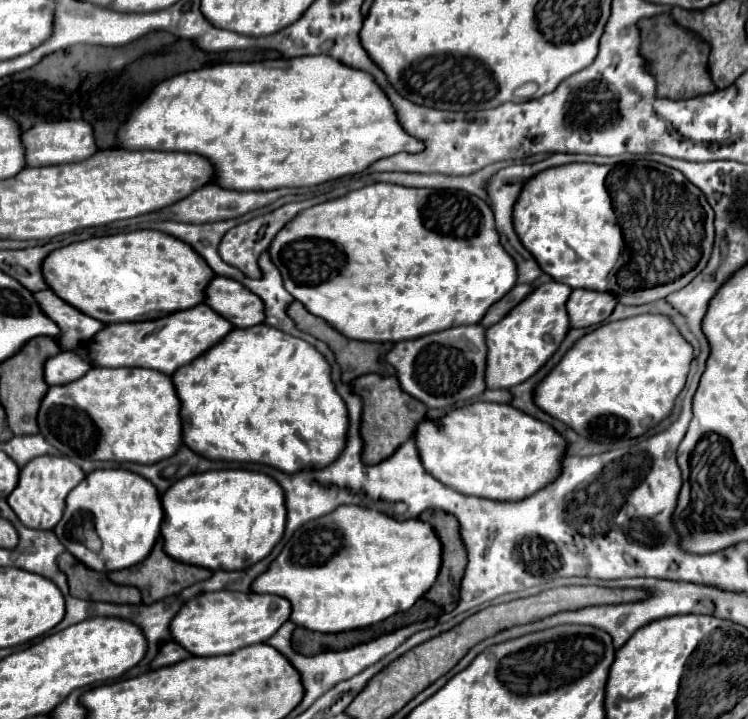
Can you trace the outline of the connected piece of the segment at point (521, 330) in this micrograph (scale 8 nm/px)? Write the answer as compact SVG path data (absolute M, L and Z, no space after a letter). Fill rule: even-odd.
M547 281L533 289L529 297L521 301L499 325L491 325L491 329L485 331L485 343L487 343L487 367L485 367L485 381L487 389L509 389L513 385L523 383L529 379L561 345L569 331L569 317L565 303L571 295L571 287Z

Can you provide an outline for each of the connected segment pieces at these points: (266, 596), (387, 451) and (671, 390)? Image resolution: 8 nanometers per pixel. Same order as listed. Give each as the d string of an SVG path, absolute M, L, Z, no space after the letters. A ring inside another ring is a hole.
M213 591L193 597L183 605L183 609L171 621L171 633L177 643L199 657L225 655L241 647L263 643L279 631L279 627L289 619L291 603L279 595L271 593L241 593L241 591Z
M369 373L351 381L351 387L353 387L353 393L359 395L363 401L363 411L361 411L363 463L375 465L391 457L391 453L395 453L395 449L411 437L415 425L425 417L425 407L419 399L411 397L399 387L397 377L381 377L381 375Z
M635 315L635 317L629 317L629 319L623 319L623 321L611 321L611 323L605 323L597 329L593 329L591 333L583 335L565 355L563 359L549 371L549 375L545 375L539 385L535 387L533 391L533 403L539 405L539 409L543 409L547 415L551 415L553 419L559 419L563 421L567 427L571 427L575 433L579 433L581 437L587 437L595 443L615 443L617 439L633 439L633 437L639 437L643 435L649 427L655 427L661 419L665 419L671 409L673 409L673 403L675 403L675 397L679 395L679 391L683 389L685 385L685 379L687 379L687 373L689 373L689 363L693 361L693 349L691 345L681 337L681 333L677 331L677 327L663 315Z

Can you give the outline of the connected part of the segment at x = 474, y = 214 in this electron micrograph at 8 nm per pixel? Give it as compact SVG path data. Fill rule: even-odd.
M373 183L363 189L351 191L339 199L319 203L315 207L303 209L293 221L289 221L273 239L269 247L271 261L275 267L281 271L283 285L285 289L293 295L293 299L301 301L305 309L317 317L323 317L335 331L349 339L357 341L405 341L405 339L417 339L427 333L443 331L449 327L459 327L459 325L473 325L479 323L479 317L487 313L487 309L507 293L507 289L513 289L517 283L517 265L509 257L509 253L501 247L499 235L495 229L495 219L491 213L491 207L487 201L483 201L477 195L465 193L465 191L437 191L437 189L415 189L415 187L403 187L395 183Z

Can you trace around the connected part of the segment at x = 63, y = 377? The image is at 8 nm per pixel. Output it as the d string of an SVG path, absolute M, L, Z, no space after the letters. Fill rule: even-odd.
M61 351L55 357L49 357L43 365L43 375L47 385L65 385L67 381L75 381L91 367L85 359L81 359L73 351Z

